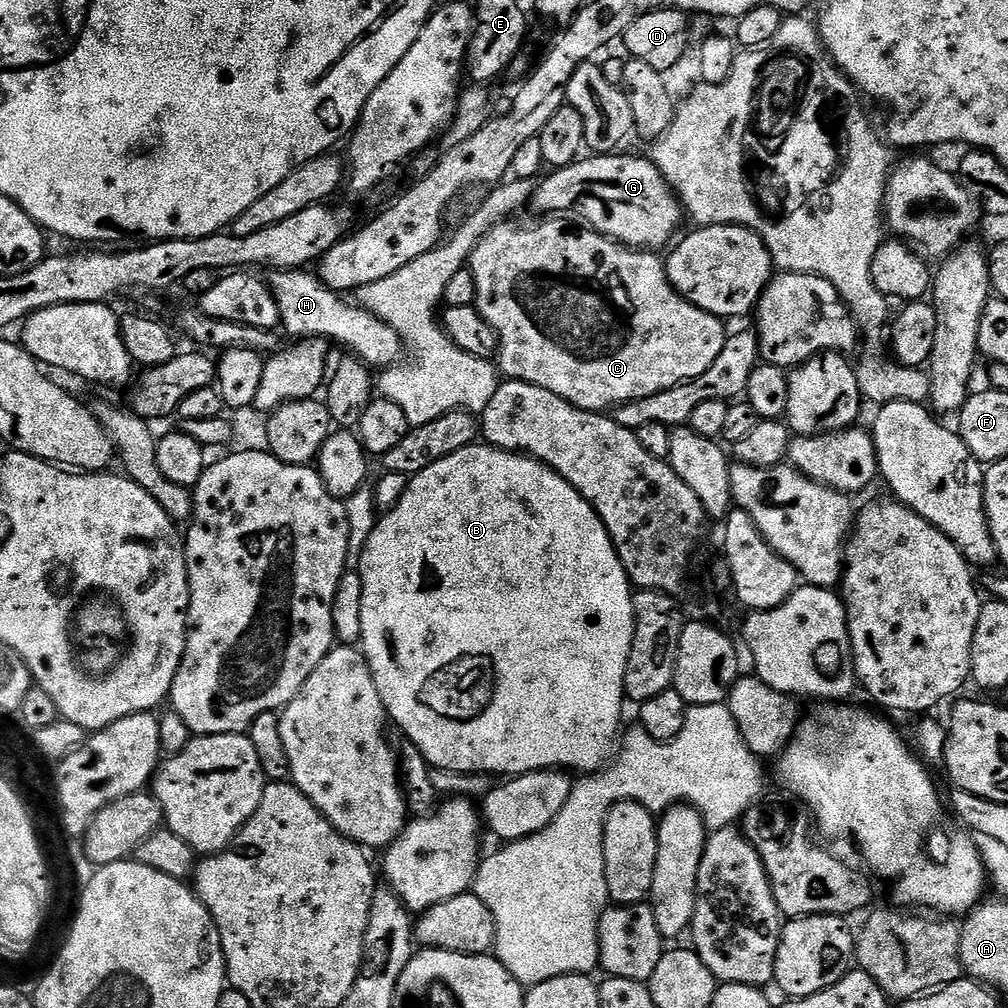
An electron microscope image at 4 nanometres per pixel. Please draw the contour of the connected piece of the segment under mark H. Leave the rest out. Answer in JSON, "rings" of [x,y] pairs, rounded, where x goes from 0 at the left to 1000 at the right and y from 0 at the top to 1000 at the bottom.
{"rings":[[[301,266],[265,271],[264,281],[272,292],[272,300],[276,300],[281,328],[286,328],[290,335],[316,335],[330,342],[338,341],[350,349],[347,350],[354,358],[369,367],[390,364],[399,353],[395,330],[370,310],[352,301],[344,302],[338,291],[327,288],[317,279],[316,273],[310,271],[309,274],[308,271]]]}

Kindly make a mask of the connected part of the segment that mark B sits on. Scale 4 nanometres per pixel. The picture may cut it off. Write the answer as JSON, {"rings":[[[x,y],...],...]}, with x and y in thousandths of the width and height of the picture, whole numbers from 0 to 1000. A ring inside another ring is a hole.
{"rings":[[[473,438],[446,450],[438,456],[432,456],[423,466],[419,466],[405,477],[398,496],[392,504],[382,507],[374,515],[367,530],[366,536],[359,546],[355,568],[359,577],[359,601],[358,601],[358,633],[357,639],[365,660],[367,669],[371,673],[371,681],[375,681],[375,688],[381,697],[381,703],[385,705],[385,713],[390,719],[393,718],[402,726],[404,737],[410,738],[420,748],[430,763],[441,762],[444,766],[489,766],[492,772],[507,772],[509,770],[520,770],[524,766],[543,766],[545,764],[563,764],[567,768],[586,768],[603,761],[605,755],[613,745],[613,731],[617,726],[615,713],[619,710],[619,674],[621,673],[621,661],[625,653],[625,645],[629,637],[629,625],[631,624],[631,610],[629,609],[629,580],[623,573],[623,566],[617,562],[617,558],[611,549],[609,538],[601,526],[601,522],[595,517],[595,512],[586,504],[549,464],[543,460],[529,456],[526,452],[502,448],[499,444],[489,444],[483,438]]]}

